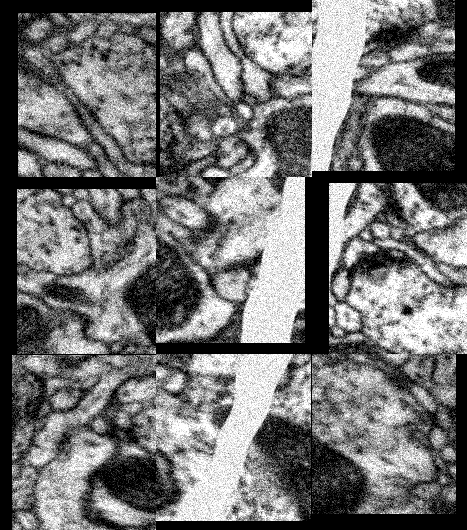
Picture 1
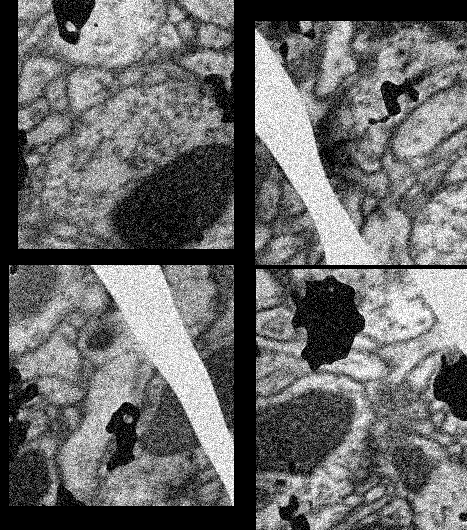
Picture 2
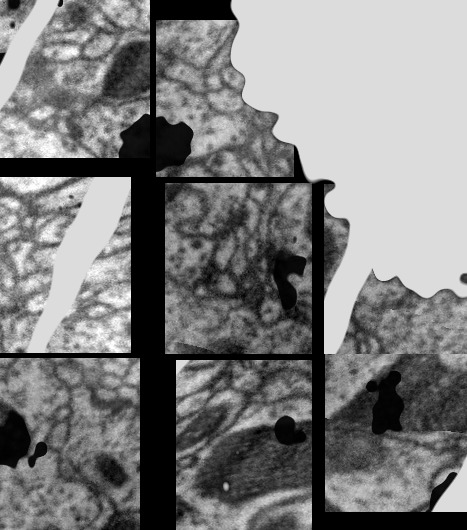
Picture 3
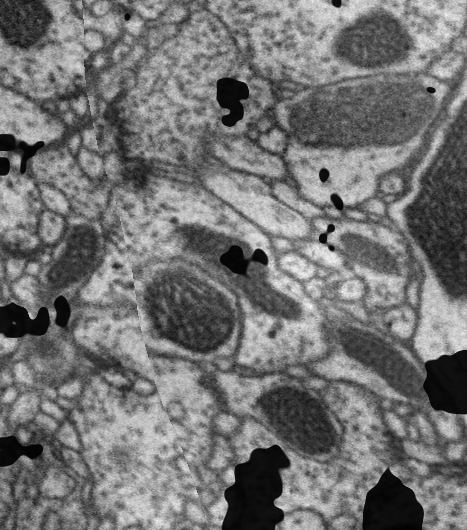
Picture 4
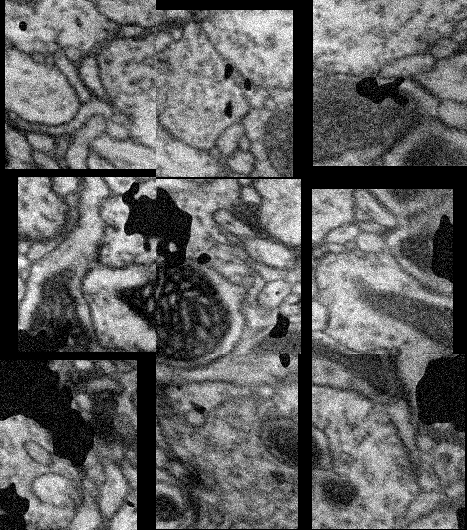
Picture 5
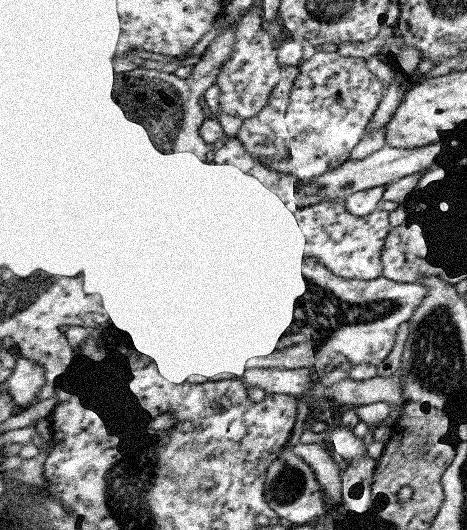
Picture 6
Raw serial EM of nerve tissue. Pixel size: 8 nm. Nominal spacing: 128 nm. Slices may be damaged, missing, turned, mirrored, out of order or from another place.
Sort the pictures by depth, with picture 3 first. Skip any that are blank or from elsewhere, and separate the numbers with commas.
3, 4, 5, 6, 1, 2

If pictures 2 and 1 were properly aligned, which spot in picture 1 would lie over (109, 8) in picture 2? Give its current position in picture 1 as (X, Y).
(396, 292)

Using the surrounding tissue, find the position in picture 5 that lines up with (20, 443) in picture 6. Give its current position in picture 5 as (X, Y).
(442, 458)

